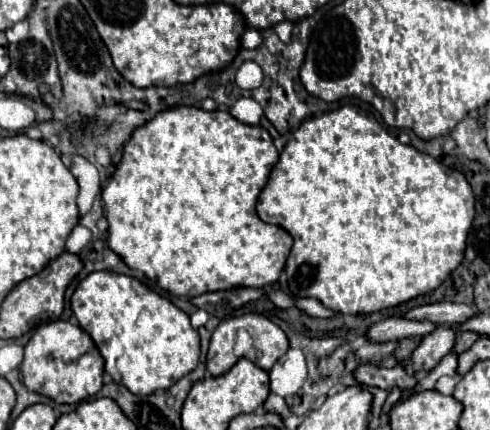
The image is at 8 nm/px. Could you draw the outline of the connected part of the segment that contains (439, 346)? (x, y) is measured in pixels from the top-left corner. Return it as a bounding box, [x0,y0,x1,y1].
[411,326,455,372]

